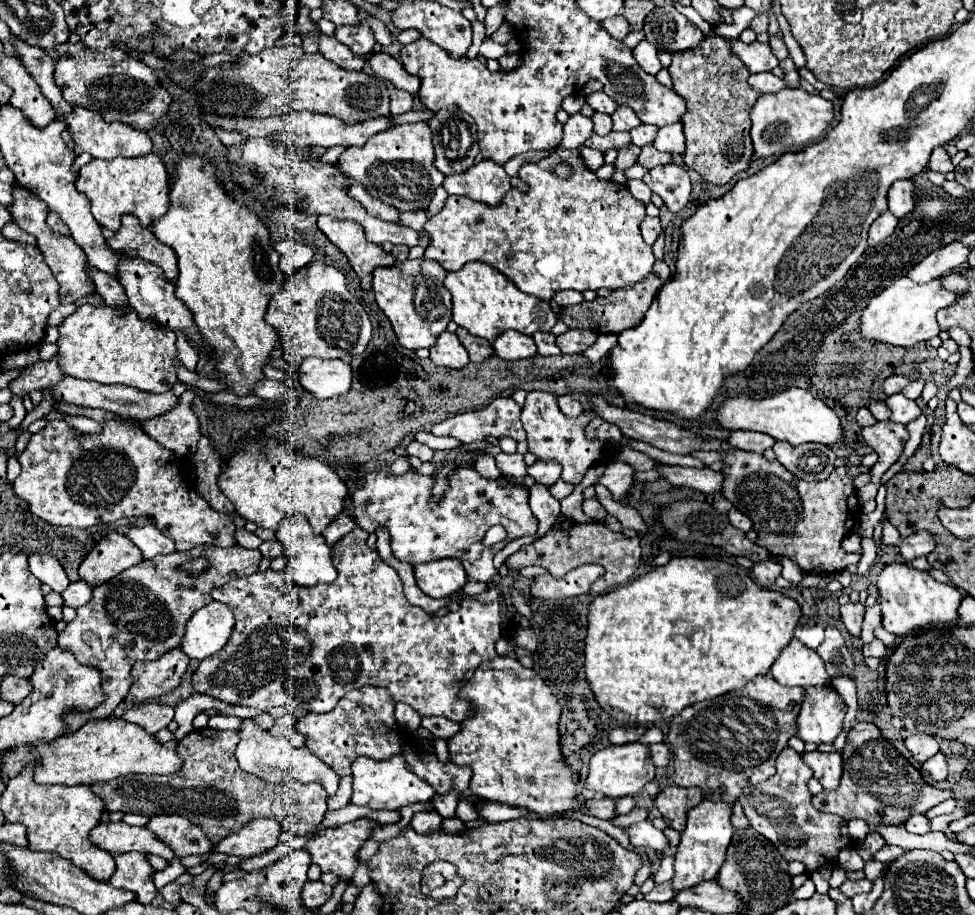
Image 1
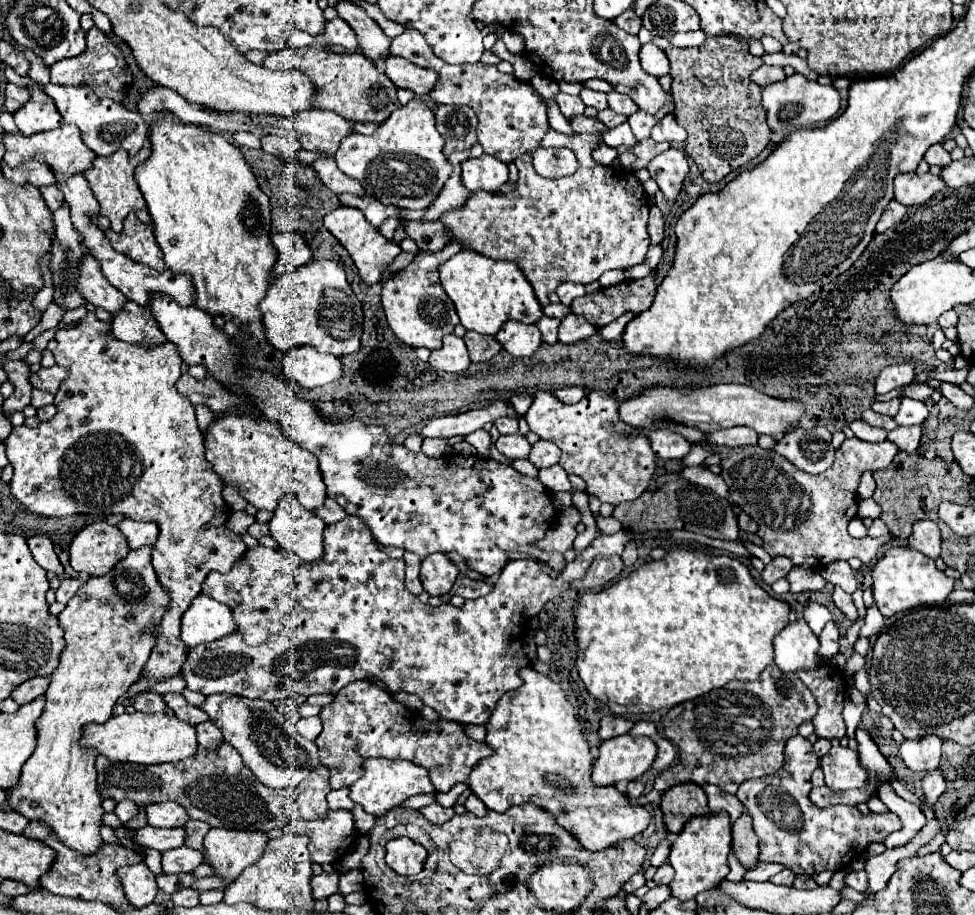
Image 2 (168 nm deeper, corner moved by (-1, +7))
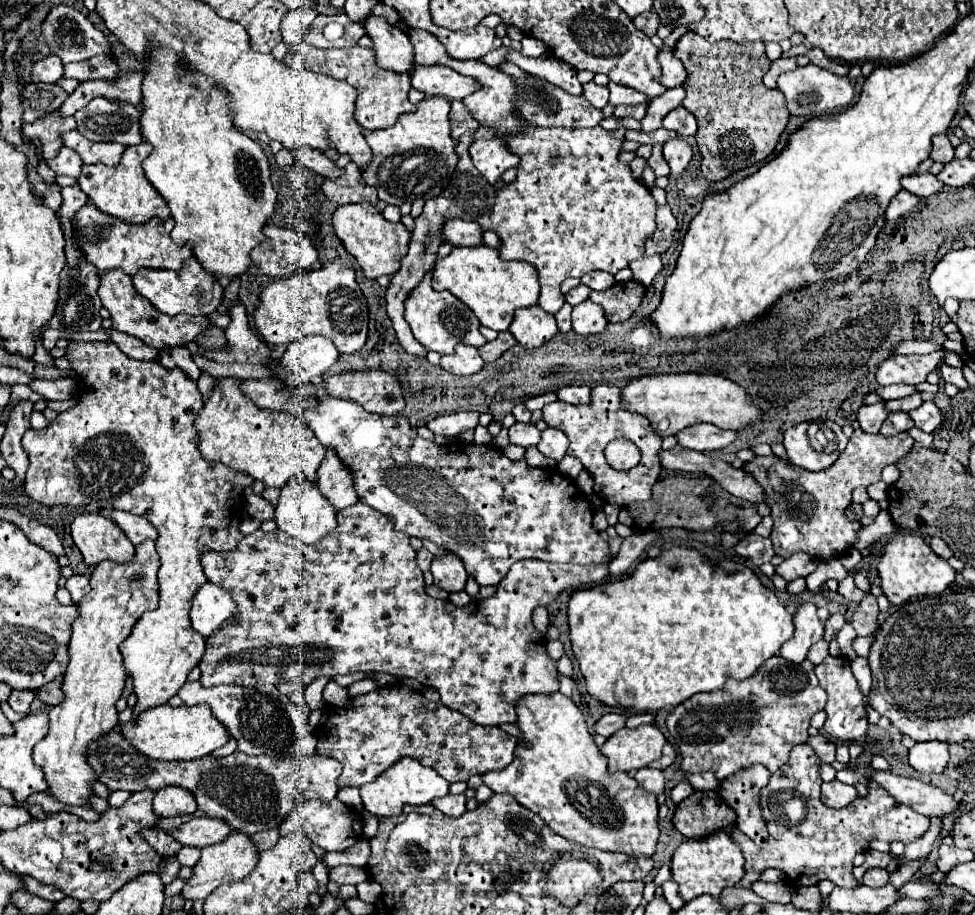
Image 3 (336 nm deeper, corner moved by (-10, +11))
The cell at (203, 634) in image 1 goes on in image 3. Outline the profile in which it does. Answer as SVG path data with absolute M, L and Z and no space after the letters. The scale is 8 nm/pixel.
M207 581L191 599L189 619L195 631L199 631L203 637L209 637L221 623L231 619L235 611L237 609L231 595L223 587Z

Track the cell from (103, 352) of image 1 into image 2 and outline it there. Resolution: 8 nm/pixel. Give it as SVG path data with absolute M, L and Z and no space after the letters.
M88 311L78 323L68 323L64 327L60 327L56 331L56 341L58 341L58 347L54 349L54 357L56 357L56 363L58 365L64 365L68 371L70 371L70 377L60 385L60 391L56 393L56 415L46 421L46 423L40 423L38 427L30 429L26 425L20 425L20 427L14 427L12 433L8 435L6 439L6 455L8 455L8 461L12 463L14 467L14 477L10 481L10 487L12 487L12 495L24 503L32 513L36 515L46 515L46 517L66 517L66 515L78 515L78 513L84 513L84 515L98 515L98 517L106 517L106 515L116 515L116 513L122 513L126 515L128 519L136 519L136 521L156 521L158 527L160 527L160 537L158 541L154 543L154 551L152 551L152 563L154 563L154 569L158 573L158 579L160 583L170 591L170 611L162 617L162 623L160 627L156 629L156 635L158 635L158 641L156 641L156 647L152 649L152 655L144 667L144 675L148 677L174 677L180 673L180 667L182 663L186 661L186 645L182 643L180 639L180 617L182 613L190 607L192 599L196 595L200 595L200 587L206 579L206 575L210 571L218 571L218 573L228 573L234 565L234 561L246 553L246 543L242 541L240 535L232 533L228 527L226 527L226 519L228 515L232 513L230 507L226 507L224 499L222 499L222 487L224 483L220 481L220 477L214 473L212 469L212 463L206 461L204 457L204 437L198 429L198 423L196 423L196 413L194 413L194 407L182 397L178 395L176 391L176 381L180 379L180 367L182 367L182 361L180 361L180 353L176 353L176 347L166 341L166 343L160 343L156 347L146 347L144 343L126 343L126 341L120 341L112 335L112 325L108 321L100 321L96 317L94 311Z

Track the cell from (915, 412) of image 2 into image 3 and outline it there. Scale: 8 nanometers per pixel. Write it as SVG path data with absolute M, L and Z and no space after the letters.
M925 401L921 407L909 411L909 415L915 421L915 427L925 433L933 433L941 425L941 411L933 401Z

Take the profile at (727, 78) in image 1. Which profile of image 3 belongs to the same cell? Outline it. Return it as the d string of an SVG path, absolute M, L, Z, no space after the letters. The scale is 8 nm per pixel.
M687 31L675 45L673 55L681 59L685 69L689 71L689 79L685 83L687 97L683 101L683 107L695 113L699 121L697 129L697 145L701 151L701 173L707 181L721 181L737 171L741 171L745 165L755 165L769 157L775 149L773 145L773 133L782 133L789 121L790 113L785 105L785 97L779 89L767 89L763 85L763 73L769 71L771 61L765 55L763 43L749 43L749 45L737 45L733 41L717 41L709 43L703 37L697 37L697 33Z

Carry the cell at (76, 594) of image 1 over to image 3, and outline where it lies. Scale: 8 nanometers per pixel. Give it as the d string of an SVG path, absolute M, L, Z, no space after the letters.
M73 575L73 577L67 579L65 587L69 589L69 593L73 597L73 603L77 605L91 591L91 587L89 587L89 575Z

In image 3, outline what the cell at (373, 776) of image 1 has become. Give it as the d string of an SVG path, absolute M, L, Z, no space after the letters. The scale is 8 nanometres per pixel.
M399 759L391 769L381 773L377 781L361 787L361 799L365 811L377 817L393 817L401 815L403 805L427 805L437 797L445 797L449 793L449 781L441 779L439 773L431 767L421 765L417 759Z

